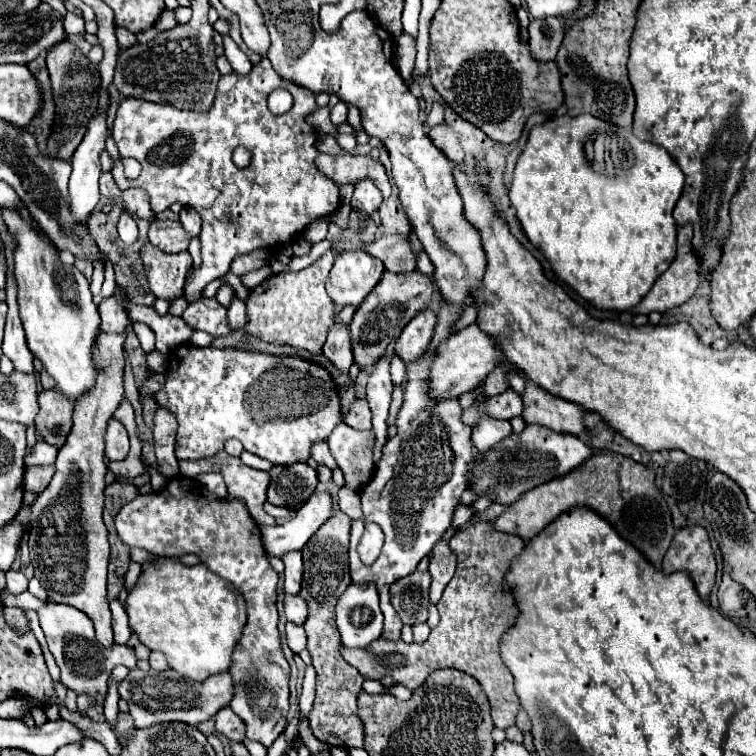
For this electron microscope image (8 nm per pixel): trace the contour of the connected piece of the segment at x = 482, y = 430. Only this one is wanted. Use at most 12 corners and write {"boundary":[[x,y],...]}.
{"boundary":[[482,418],[472,432],[480,452],[512,434],[506,420]]}

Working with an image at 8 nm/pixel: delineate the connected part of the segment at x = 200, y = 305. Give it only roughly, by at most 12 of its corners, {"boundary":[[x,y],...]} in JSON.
{"boundary":[[216,298],[188,304],[182,318],[192,330],[226,336],[226,308]]}

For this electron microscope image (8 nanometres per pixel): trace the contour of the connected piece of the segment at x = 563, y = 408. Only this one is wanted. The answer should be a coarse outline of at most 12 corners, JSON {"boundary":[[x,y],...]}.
{"boundary":[[526,384],[526,422],[562,434],[586,434],[586,410]]}

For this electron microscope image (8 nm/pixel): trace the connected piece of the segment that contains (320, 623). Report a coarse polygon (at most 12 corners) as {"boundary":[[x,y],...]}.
{"boundary":[[330,516],[302,548],[300,596],[316,668],[310,730],[364,748],[364,678],[340,654],[336,600],[352,584],[348,528]]}

